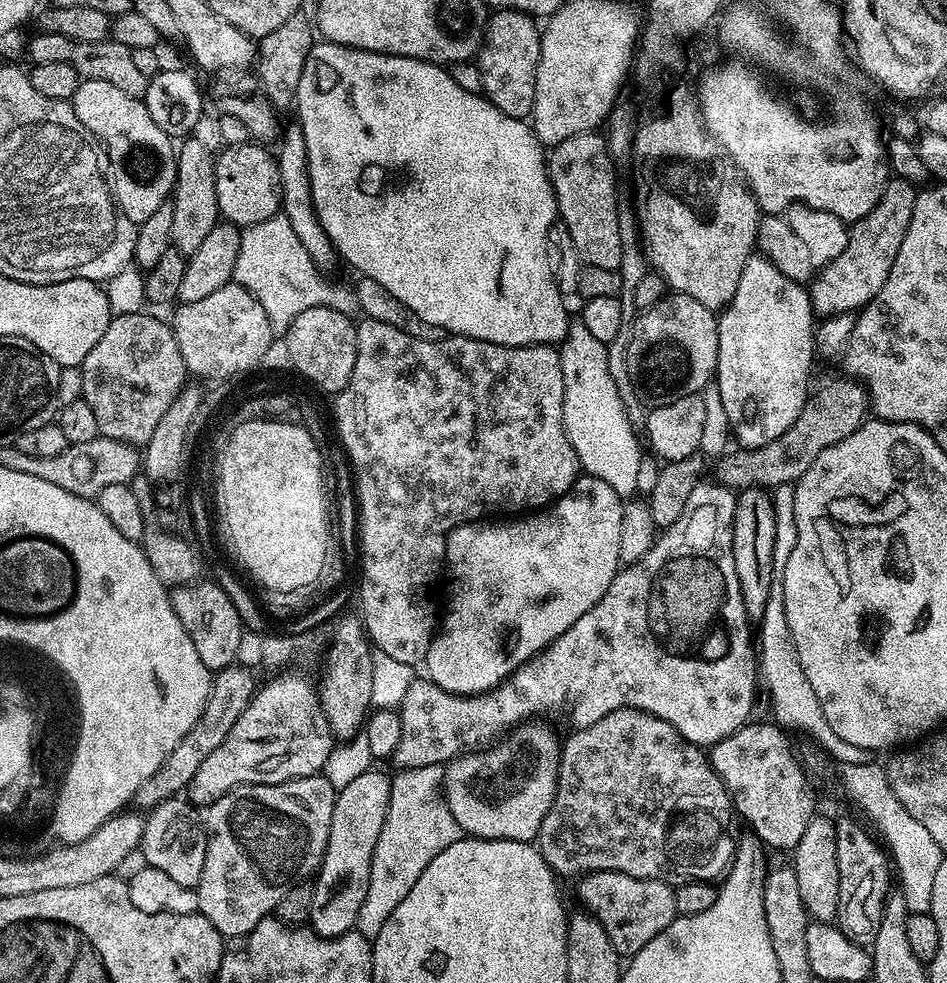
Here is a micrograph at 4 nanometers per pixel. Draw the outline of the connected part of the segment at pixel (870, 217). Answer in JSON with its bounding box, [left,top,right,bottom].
[810,179,917,318]

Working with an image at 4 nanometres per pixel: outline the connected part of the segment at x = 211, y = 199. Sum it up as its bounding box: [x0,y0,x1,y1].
[170,139,221,258]

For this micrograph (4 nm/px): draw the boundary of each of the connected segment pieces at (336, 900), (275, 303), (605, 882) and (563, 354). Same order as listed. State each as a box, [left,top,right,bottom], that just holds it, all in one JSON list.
[[310,770,392,938],[233,214,357,331],[576,871,677,954],[559,334,642,498]]

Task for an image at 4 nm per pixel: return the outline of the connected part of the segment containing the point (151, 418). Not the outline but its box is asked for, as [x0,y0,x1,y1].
[78,315,186,446]

